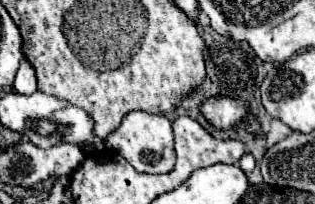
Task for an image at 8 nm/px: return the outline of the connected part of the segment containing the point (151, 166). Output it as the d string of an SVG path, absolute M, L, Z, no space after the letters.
M132 111L124 117L122 125L108 135L106 147L120 153L140 173L170 173L174 169L174 135L172 125L164 115L152 115L144 111Z

